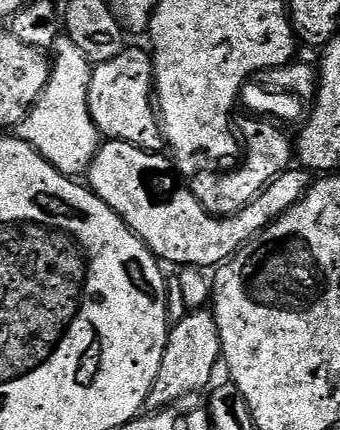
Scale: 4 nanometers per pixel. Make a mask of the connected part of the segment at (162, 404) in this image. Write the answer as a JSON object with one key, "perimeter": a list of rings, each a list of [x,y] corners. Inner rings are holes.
{"perimeter":[[[208,308],[194,310],[185,315],[177,326],[175,323],[169,329],[168,347],[162,356],[162,368],[158,368],[158,376],[154,380],[152,391],[148,393],[146,406],[149,411],[175,407],[183,403],[180,402],[183,398],[188,398],[199,390],[207,391],[213,385],[212,373],[216,370],[216,362],[218,366],[222,358],[216,317]]]}

